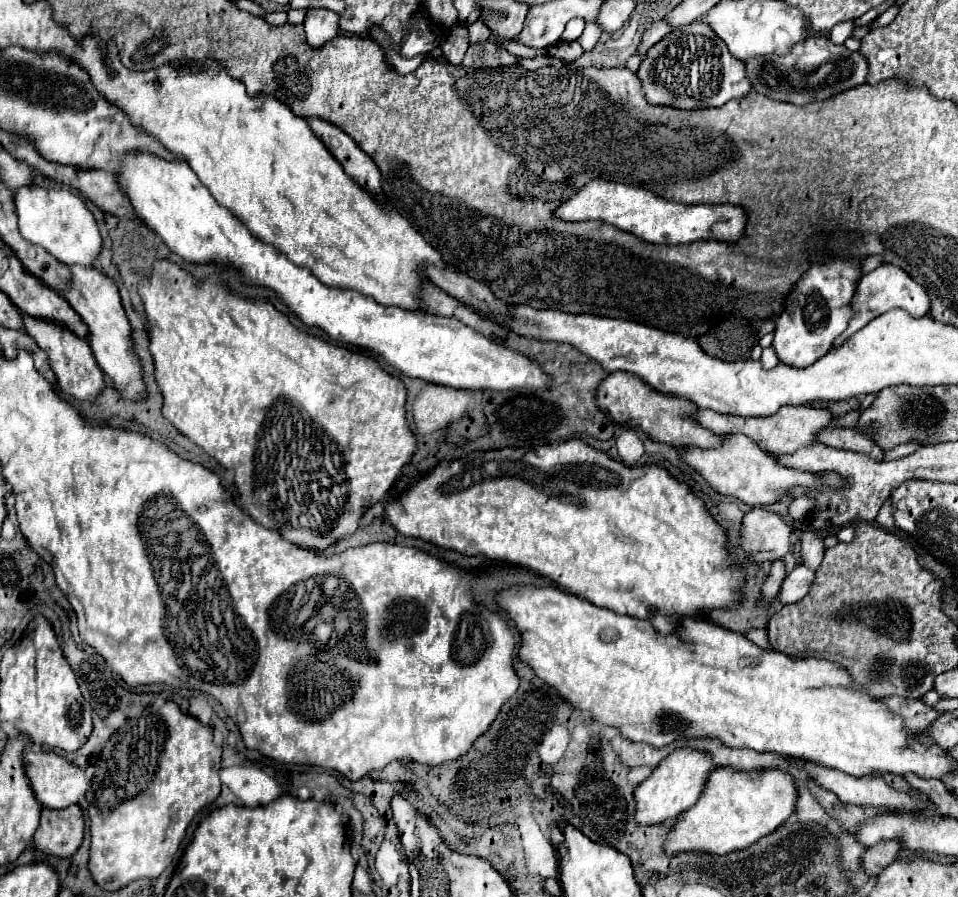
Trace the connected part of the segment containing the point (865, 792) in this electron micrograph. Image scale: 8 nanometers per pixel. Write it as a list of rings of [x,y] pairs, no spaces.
[[[797,760],[799,766],[805,766],[809,776],[837,794],[839,800],[847,804],[859,806],[883,806],[883,808],[901,808],[903,812],[921,812],[917,810],[915,802],[903,794],[893,790],[885,784],[883,778],[851,778],[839,770],[831,770],[827,766],[815,762]]]

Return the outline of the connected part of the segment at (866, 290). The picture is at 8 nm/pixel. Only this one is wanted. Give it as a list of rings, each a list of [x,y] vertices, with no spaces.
[[[881,264],[879,268],[875,268],[873,272],[865,274],[859,280],[857,296],[855,296],[855,318],[849,322],[847,330],[839,338],[835,338],[835,344],[833,346],[839,346],[845,338],[849,338],[861,326],[865,326],[873,318],[877,318],[877,316],[881,316],[881,314],[885,314],[885,312],[889,312],[893,308],[903,308],[911,316],[925,316],[925,314],[929,314],[931,302],[927,298],[927,292],[905,270],[901,270],[899,266],[893,266],[893,264]]]

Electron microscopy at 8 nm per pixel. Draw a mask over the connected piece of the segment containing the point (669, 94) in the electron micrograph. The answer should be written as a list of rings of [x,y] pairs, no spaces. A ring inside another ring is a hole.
[[[707,22],[687,24],[667,34],[661,42],[657,42],[647,52],[647,58],[639,68],[639,78],[643,84],[643,94],[651,104],[665,104],[685,110],[719,108],[731,98],[741,98],[751,90],[745,64],[729,54],[725,42],[709,28]],[[701,62],[705,62],[705,74],[699,72],[699,76],[693,76],[693,68],[699,70]],[[703,78],[705,78],[705,88],[699,88],[703,86]]]

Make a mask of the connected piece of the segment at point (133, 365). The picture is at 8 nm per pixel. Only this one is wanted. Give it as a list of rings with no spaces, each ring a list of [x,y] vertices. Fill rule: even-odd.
[[[67,266],[67,268],[69,268],[69,280],[61,296],[71,304],[71,308],[81,316],[83,324],[89,328],[87,344],[93,350],[99,368],[105,372],[107,380],[117,390],[121,390],[125,398],[131,398],[131,400],[143,398],[145,386],[141,382],[141,366],[133,354],[131,328],[125,318],[115,282],[91,266]]]

